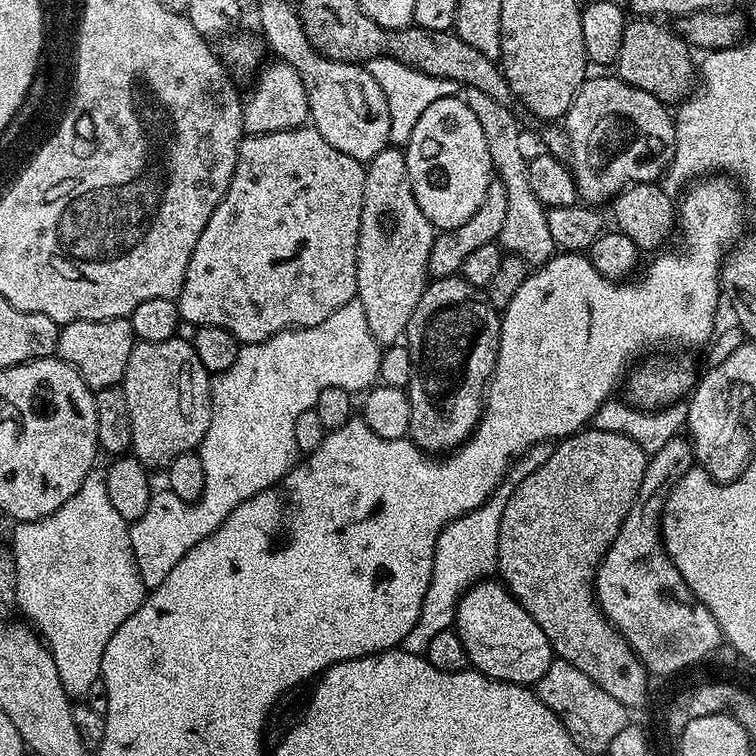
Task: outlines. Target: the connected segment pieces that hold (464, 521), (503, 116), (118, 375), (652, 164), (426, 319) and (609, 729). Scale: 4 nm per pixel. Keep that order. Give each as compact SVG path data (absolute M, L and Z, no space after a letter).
M501 486L481 508L470 510L458 519L450 522L438 534L438 542L434 546L434 570L430 574L430 586L426 586L426 598L422 598L422 610L418 614L418 622L406 634L402 645L403 651L417 654L427 653L430 641L437 634L449 631L456 622L456 603L464 596L464 591L471 588L478 581L491 577L497 571L496 559L498 558L498 526L502 526L502 510L508 501L509 489Z
M464 88L462 99L474 110L474 118L482 126L482 135L486 137L486 147L490 149L490 162L497 180L503 180L508 187L506 202L506 226L502 226L499 245L505 253L520 256L529 266L539 266L551 260L557 251L554 238L550 238L550 226L546 226L548 213L542 202L534 198L534 190L530 190L530 174L528 173L529 157L524 156L524 148L520 145L520 124L516 121L516 112L502 106L490 98L490 94L482 94L482 90Z
M131 319L79 320L61 327L55 355L66 361L93 390L117 387L126 374L126 362L130 362L130 350L137 338L132 332Z
M615 74L594 76L585 79L578 90L567 116L563 117L562 127L568 133L567 159L580 200L589 206L604 206L631 184L651 184L663 177L674 158L676 121L673 113L664 109L665 101L654 98L654 94L630 86Z
M441 276L425 288L418 306L410 314L406 347L410 354L412 373L407 386L410 422L407 435L425 454L447 454L460 447L471 436L484 410L488 381L496 368L500 349L501 313L488 303L481 289L470 286L463 276Z
M553 659L546 674L542 674L540 681L534 685L534 691L542 702L546 702L546 706L550 706L550 710L554 710L554 714L558 714L570 738L574 738L574 742L590 754L607 753L610 742L614 742L615 736L630 723L629 709L622 702L606 694L598 682L586 678L578 666L570 666L570 662L565 660Z

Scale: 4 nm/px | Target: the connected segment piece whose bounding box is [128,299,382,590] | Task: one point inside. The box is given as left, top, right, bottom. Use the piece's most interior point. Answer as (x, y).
(250, 446)

